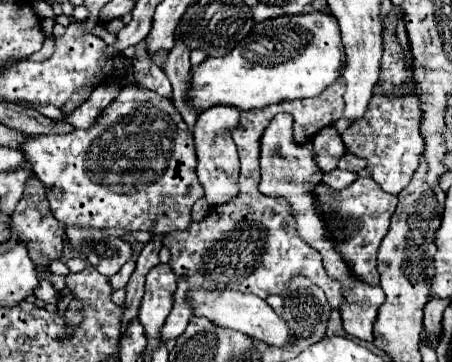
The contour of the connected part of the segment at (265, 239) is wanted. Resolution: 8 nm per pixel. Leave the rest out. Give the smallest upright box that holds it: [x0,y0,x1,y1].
[160,77,344,343]

